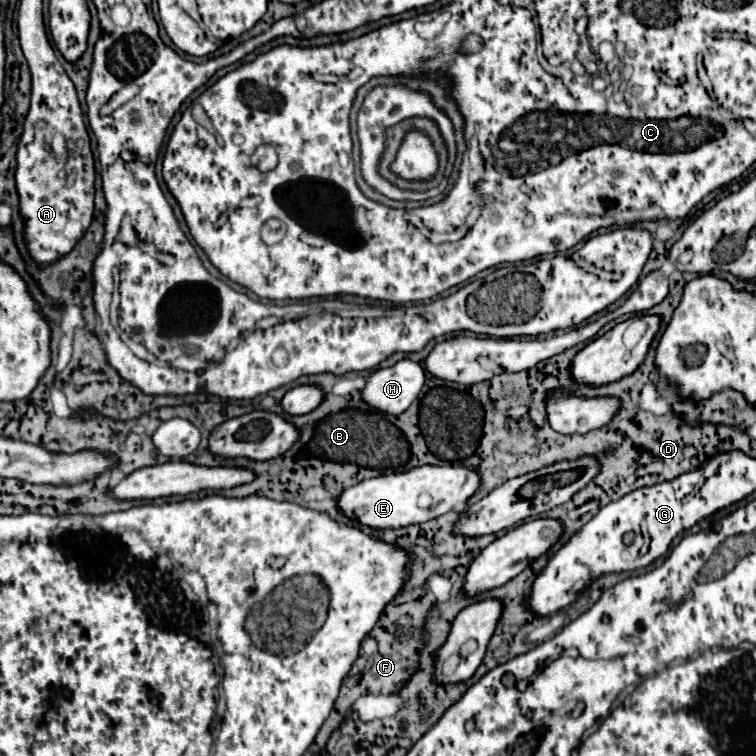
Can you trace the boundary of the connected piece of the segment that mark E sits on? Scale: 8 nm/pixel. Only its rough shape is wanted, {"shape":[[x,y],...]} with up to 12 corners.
{"shape":[[424,465],[364,479],[338,509],[402,529],[466,503],[480,477]]}

